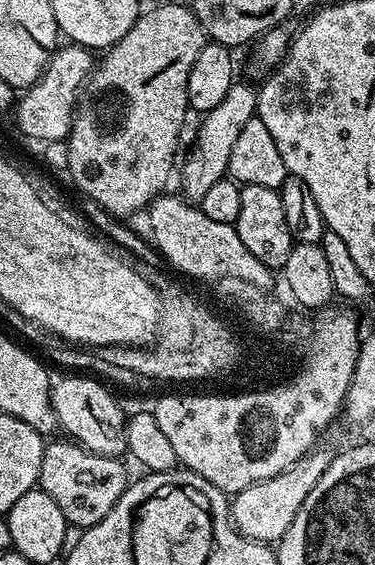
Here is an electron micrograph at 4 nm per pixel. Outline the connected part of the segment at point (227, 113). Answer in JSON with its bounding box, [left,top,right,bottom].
[182,81,257,205]

